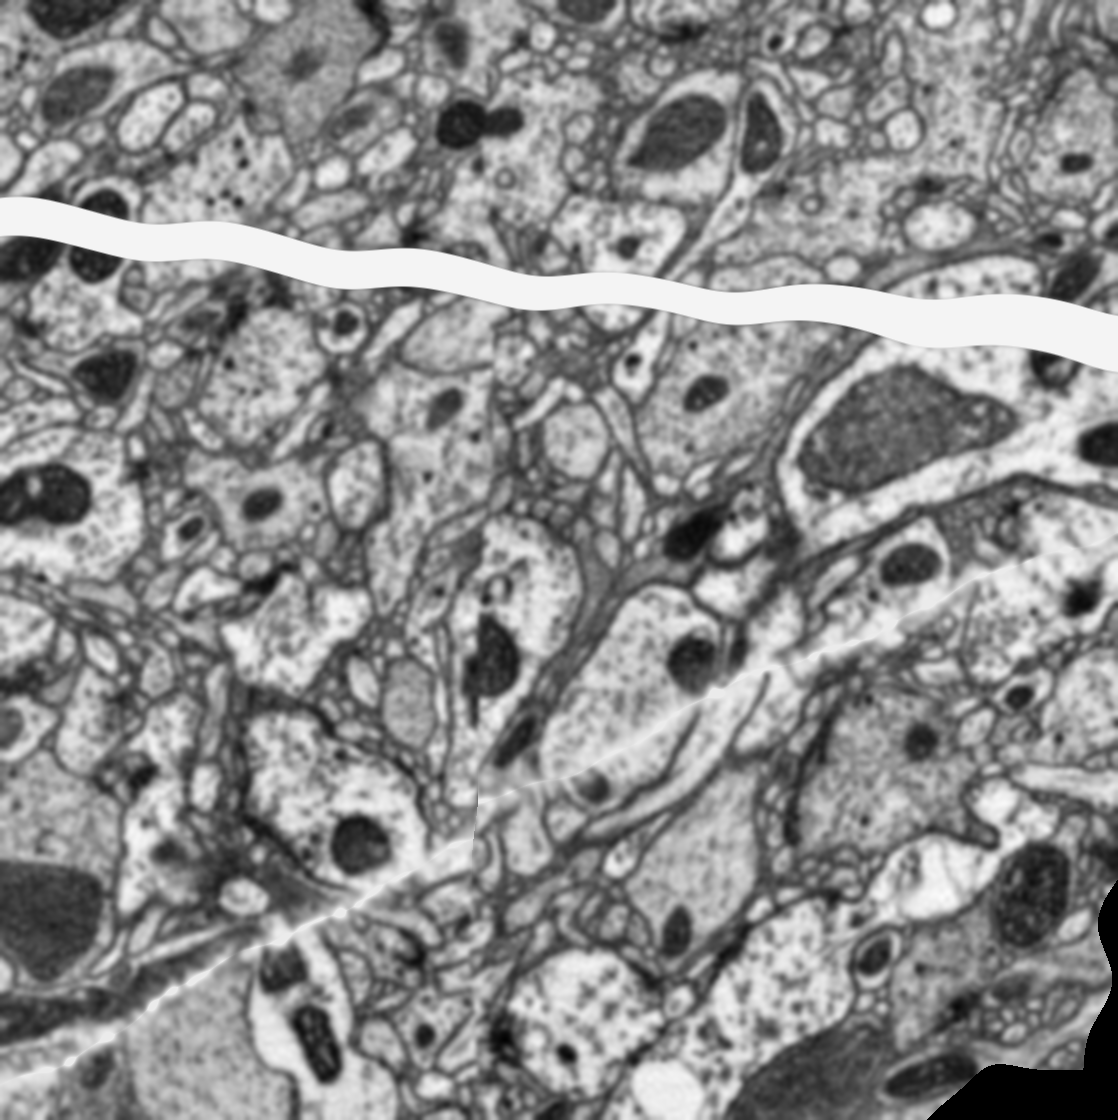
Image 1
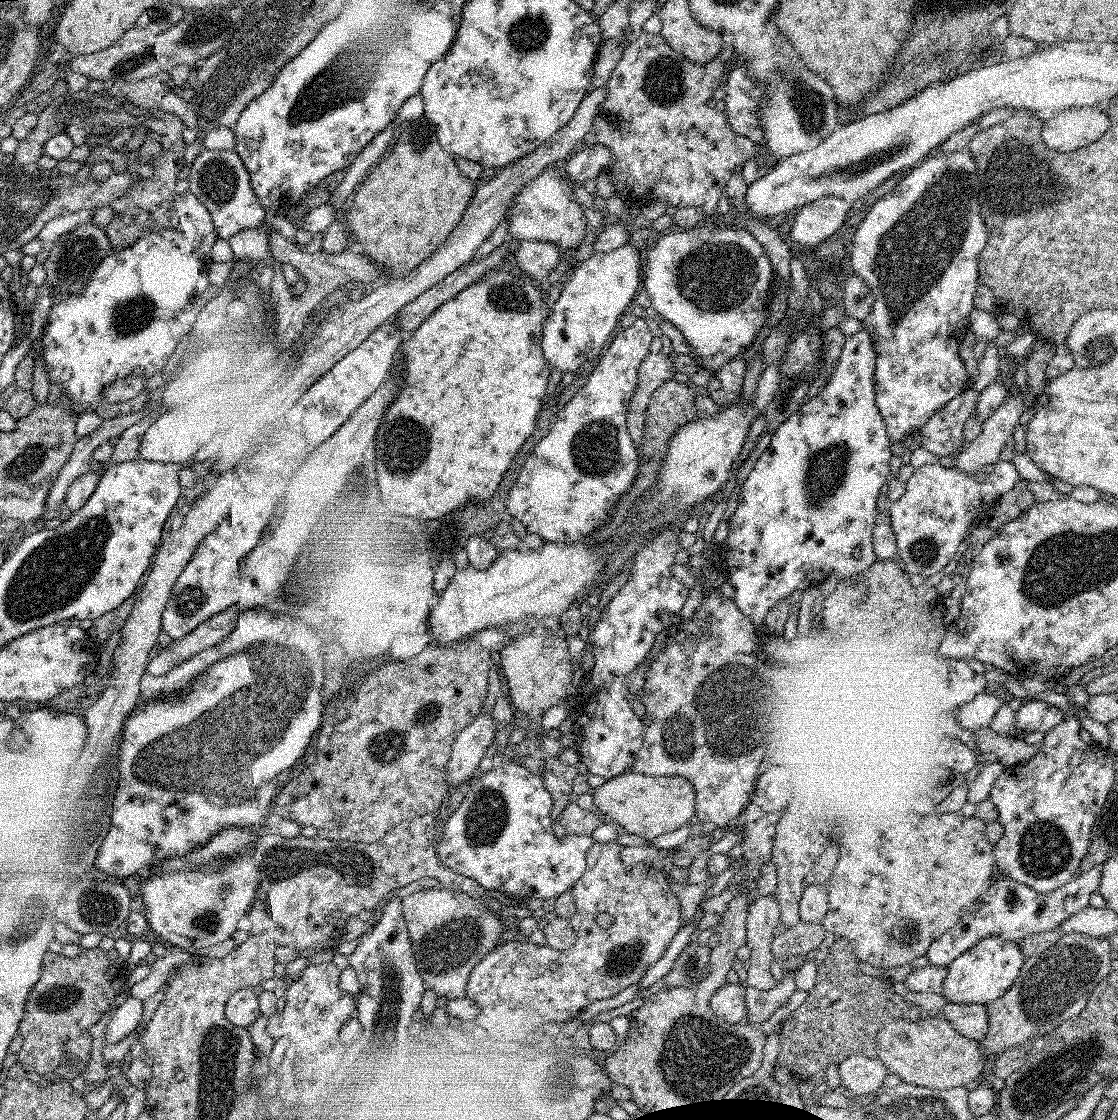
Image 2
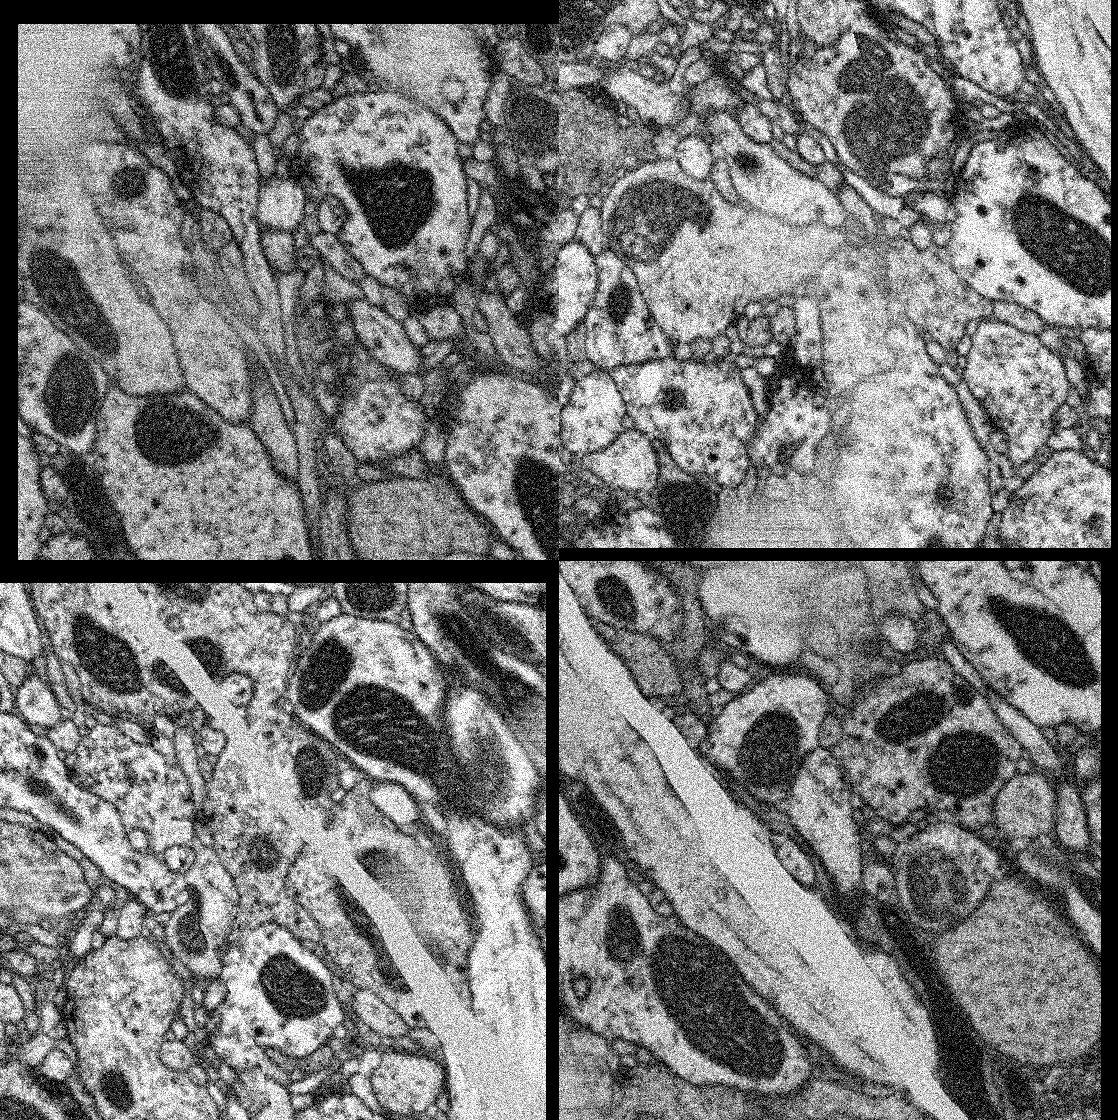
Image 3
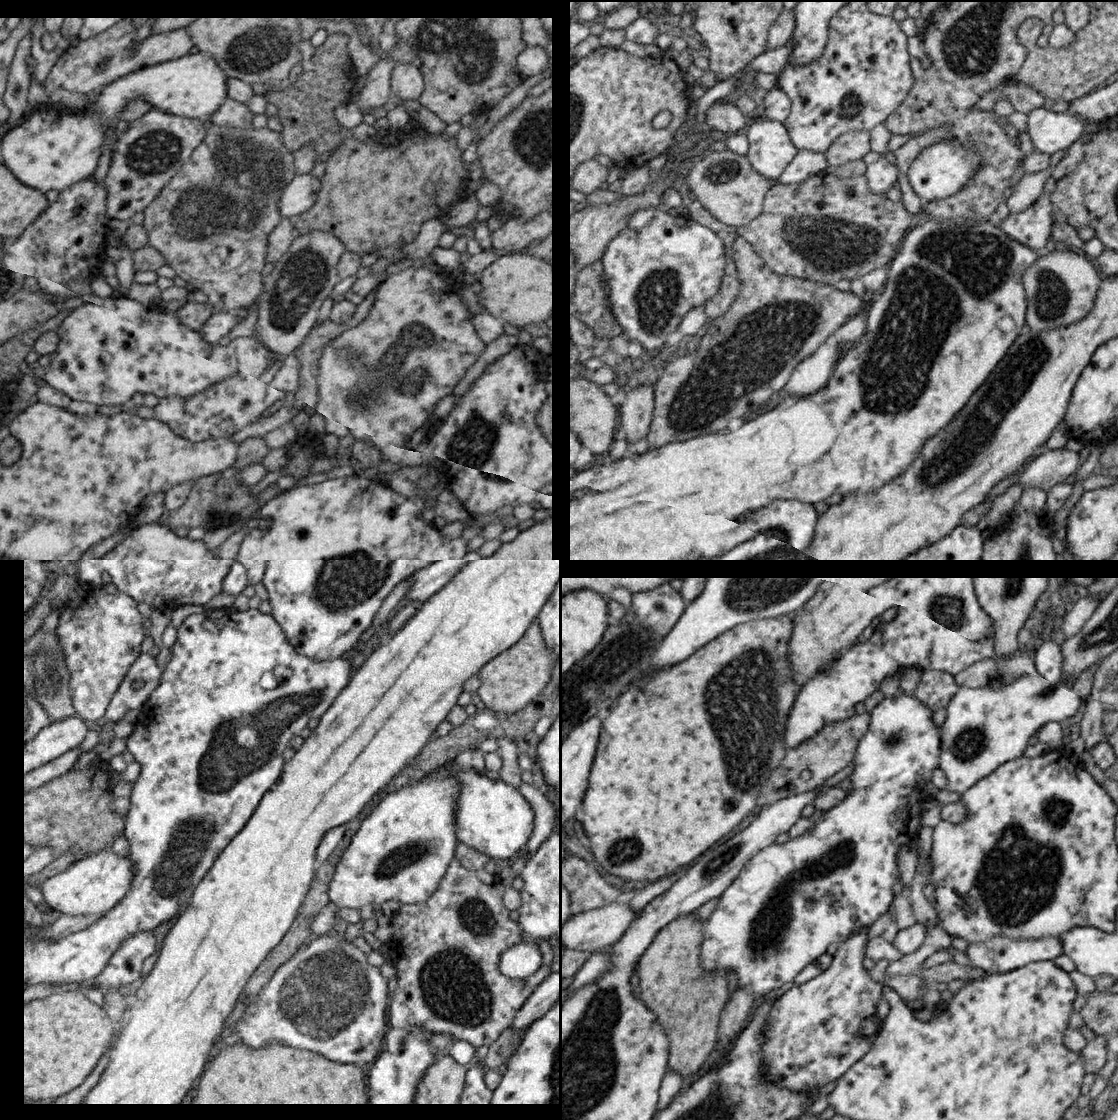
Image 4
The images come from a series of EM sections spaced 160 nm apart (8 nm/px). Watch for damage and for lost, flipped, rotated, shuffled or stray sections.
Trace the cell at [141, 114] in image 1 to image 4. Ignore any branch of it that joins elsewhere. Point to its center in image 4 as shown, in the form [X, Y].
[195, 87]

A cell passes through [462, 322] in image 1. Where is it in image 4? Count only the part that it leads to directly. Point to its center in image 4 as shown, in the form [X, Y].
[519, 290]

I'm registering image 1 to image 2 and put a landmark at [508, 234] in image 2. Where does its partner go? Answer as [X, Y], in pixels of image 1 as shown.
[587, 863]

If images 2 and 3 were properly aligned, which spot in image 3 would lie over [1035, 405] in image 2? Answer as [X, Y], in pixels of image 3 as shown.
[1092, 486]

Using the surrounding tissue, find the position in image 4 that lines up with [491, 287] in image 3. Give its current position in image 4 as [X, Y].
[936, 992]

